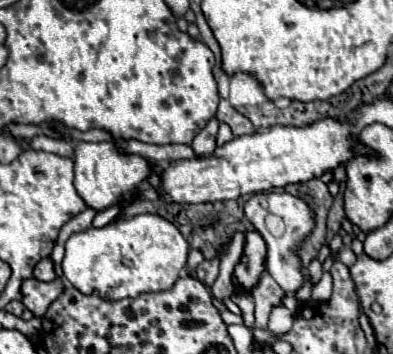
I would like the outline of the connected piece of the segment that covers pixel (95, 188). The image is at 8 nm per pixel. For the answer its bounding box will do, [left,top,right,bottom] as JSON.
[31,136,153,212]

